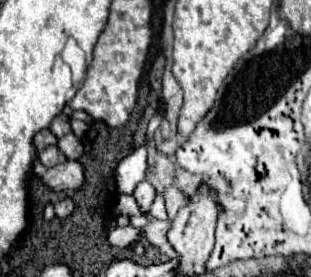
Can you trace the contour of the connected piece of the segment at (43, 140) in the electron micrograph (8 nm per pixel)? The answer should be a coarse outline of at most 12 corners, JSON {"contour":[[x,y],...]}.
{"contour":[[41,130],[33,136],[37,154],[49,144],[57,144],[49,130]]}

